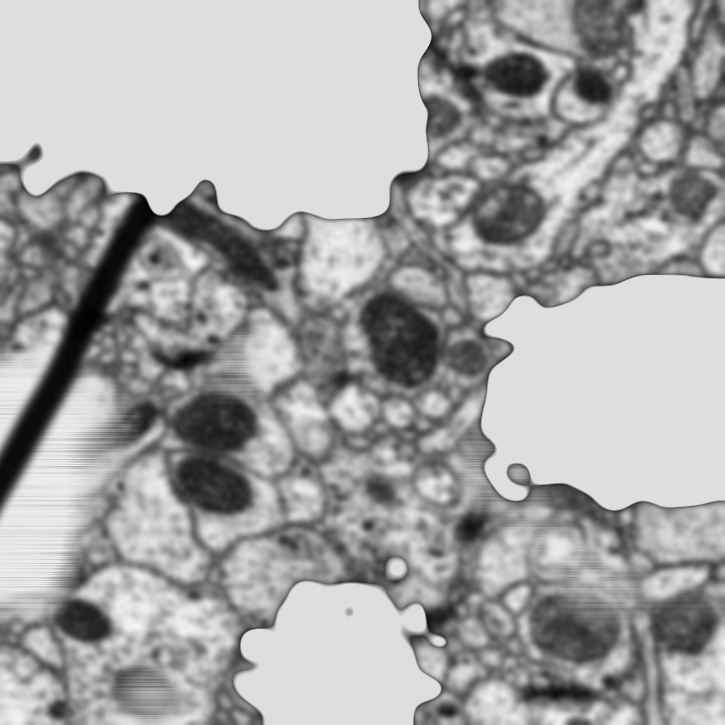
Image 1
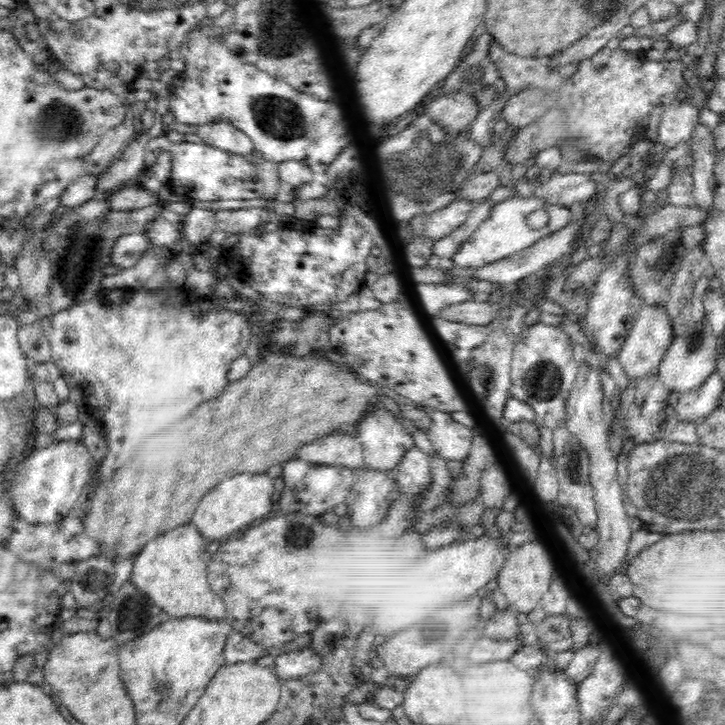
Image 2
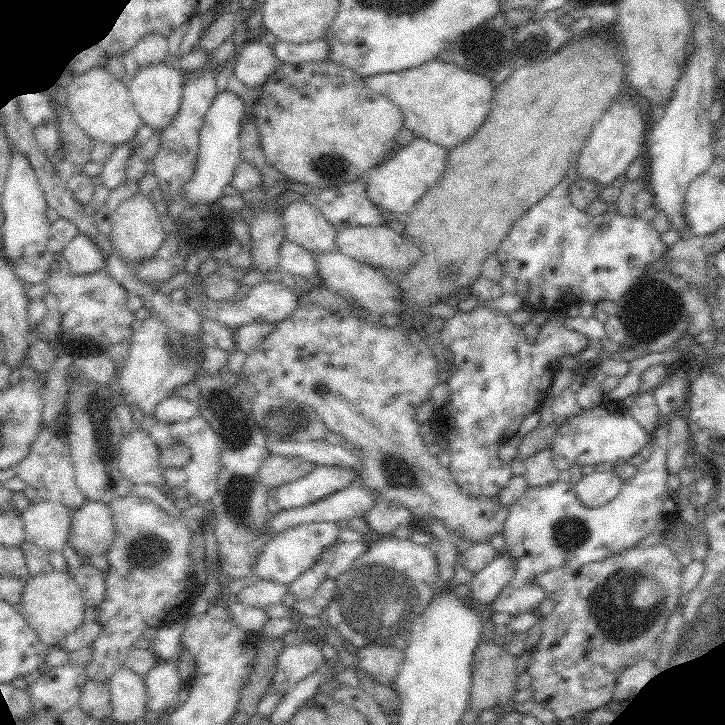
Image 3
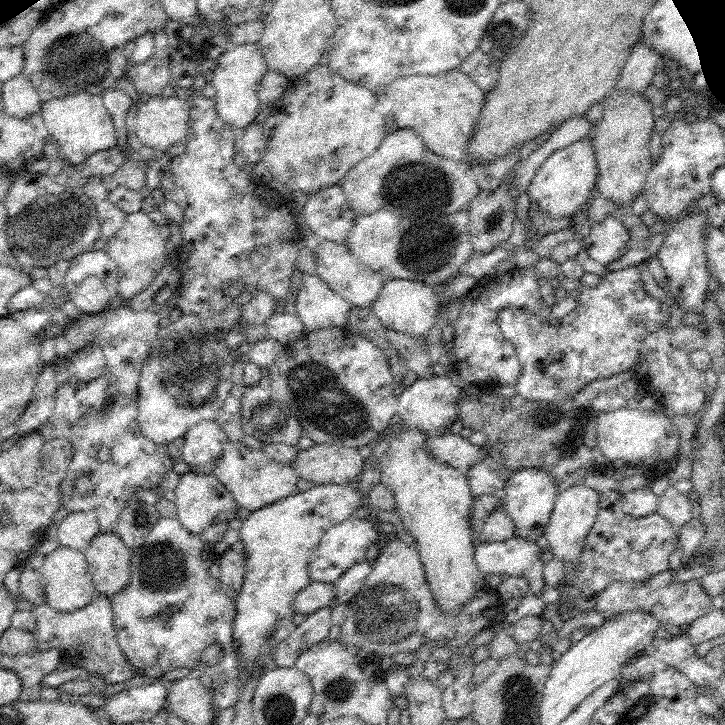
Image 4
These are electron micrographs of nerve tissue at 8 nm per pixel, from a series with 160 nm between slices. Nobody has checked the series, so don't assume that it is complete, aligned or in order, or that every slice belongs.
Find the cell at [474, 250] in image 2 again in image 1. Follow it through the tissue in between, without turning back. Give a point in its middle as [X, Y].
[437, 202]

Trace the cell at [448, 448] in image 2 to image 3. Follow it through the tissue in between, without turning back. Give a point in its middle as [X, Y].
[271, 302]

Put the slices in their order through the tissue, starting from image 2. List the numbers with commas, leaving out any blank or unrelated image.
2, 3, 4, 1

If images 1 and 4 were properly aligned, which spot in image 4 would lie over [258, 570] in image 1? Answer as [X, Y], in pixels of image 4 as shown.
[346, 131]

